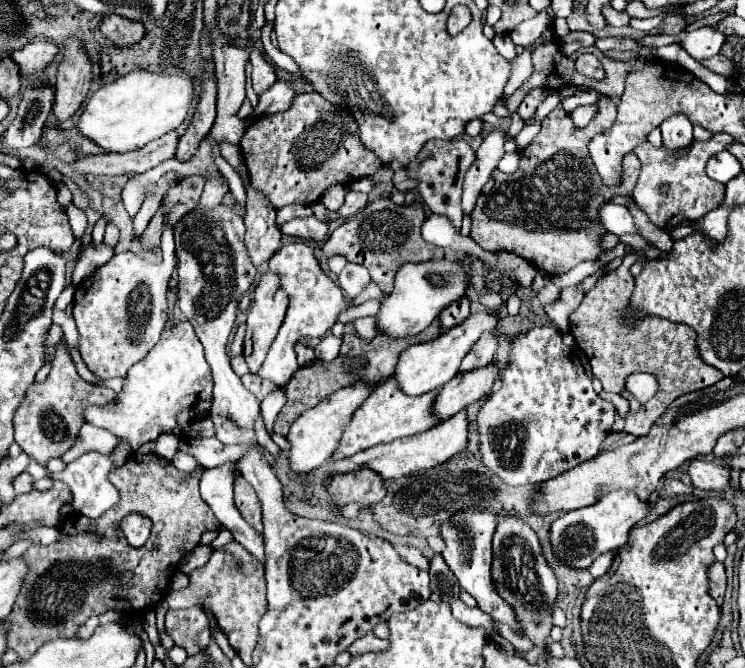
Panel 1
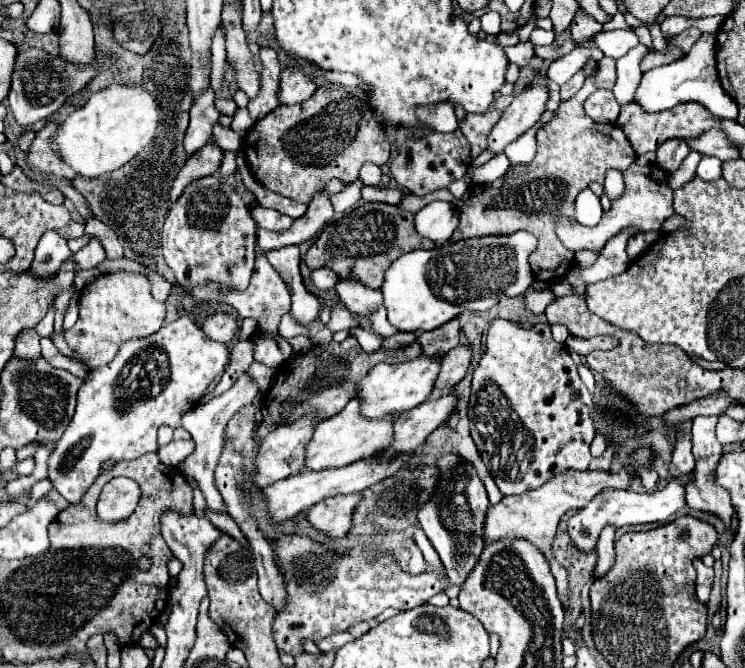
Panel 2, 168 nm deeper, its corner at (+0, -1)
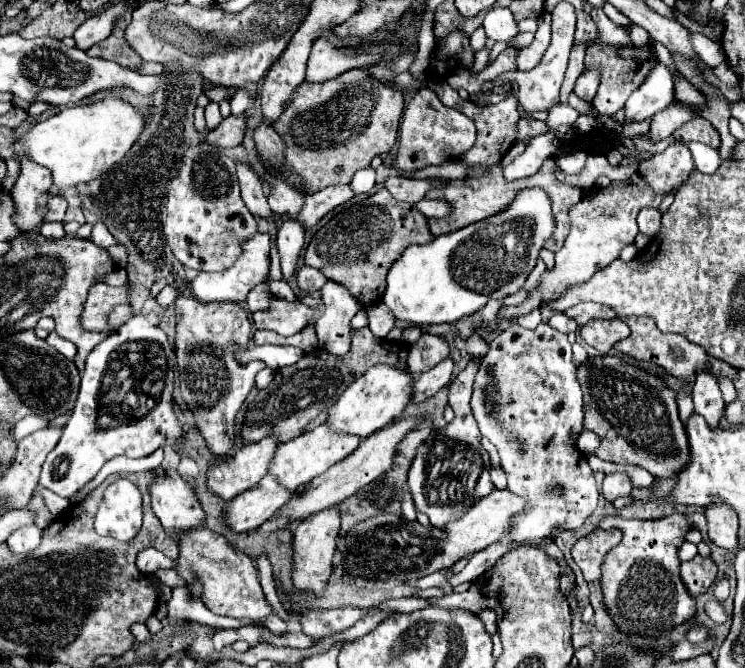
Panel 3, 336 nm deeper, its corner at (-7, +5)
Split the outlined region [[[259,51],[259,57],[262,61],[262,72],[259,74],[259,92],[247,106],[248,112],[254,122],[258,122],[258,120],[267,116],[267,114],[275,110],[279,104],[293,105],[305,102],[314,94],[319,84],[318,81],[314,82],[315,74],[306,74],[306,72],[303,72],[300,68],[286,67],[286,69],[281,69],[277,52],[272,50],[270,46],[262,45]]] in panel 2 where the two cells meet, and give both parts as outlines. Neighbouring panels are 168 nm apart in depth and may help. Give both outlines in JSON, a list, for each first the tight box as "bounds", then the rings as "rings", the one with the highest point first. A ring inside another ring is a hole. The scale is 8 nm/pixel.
[{"bounds":[247,45,281,122],"rings":[[[262,45],[259,51],[259,57],[262,61],[262,72],[259,74],[259,92],[247,106],[254,122],[258,122],[281,104],[279,101],[281,65],[277,52],[268,45]]]},{"bounds":[279,67,319,105],"rings":[[[296,67],[281,69],[279,101],[281,104],[293,105],[305,102],[314,91],[319,82],[314,82],[315,74],[306,74]]]}]

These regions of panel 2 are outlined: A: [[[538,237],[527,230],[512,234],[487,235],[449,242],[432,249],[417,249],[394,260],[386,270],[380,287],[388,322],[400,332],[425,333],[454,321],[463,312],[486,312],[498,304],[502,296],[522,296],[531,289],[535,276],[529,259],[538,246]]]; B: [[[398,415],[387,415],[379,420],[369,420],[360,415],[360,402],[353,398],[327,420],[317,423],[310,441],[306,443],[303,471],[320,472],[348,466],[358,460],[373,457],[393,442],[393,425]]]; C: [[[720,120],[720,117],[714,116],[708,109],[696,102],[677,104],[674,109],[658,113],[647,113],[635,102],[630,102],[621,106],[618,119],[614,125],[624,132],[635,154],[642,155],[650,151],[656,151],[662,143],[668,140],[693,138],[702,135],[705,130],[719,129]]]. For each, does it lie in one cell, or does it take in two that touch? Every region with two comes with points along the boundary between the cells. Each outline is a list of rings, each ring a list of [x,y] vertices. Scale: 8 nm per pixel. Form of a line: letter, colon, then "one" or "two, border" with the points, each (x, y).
A: one
B: one
C: one

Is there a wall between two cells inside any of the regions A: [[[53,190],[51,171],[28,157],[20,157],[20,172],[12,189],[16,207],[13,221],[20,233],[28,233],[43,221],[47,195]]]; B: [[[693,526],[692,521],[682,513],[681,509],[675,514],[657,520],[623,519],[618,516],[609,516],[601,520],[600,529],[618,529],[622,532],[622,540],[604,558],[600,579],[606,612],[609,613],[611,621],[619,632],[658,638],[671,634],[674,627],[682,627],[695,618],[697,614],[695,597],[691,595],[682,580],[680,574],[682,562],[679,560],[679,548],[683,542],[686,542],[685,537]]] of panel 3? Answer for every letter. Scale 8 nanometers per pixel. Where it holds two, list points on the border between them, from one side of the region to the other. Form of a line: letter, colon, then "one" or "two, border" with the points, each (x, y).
A: one
B: one

